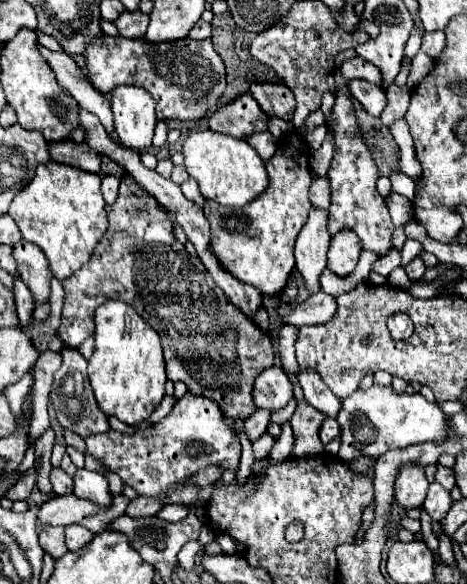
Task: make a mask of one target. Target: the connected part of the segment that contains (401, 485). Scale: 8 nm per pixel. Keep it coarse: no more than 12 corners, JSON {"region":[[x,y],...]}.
{"region":[[406,463],[394,491],[402,507],[420,507],[428,479],[420,463]]}

